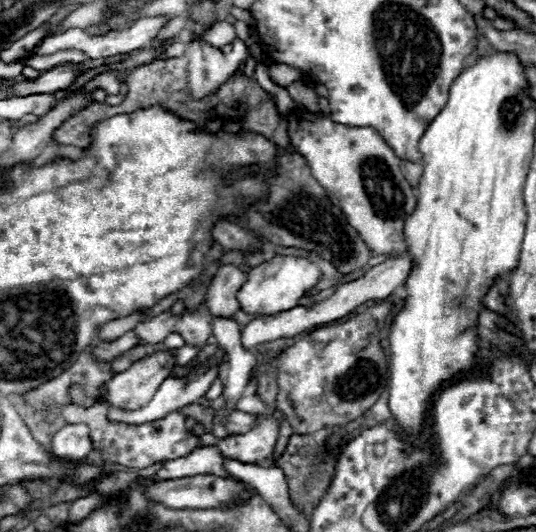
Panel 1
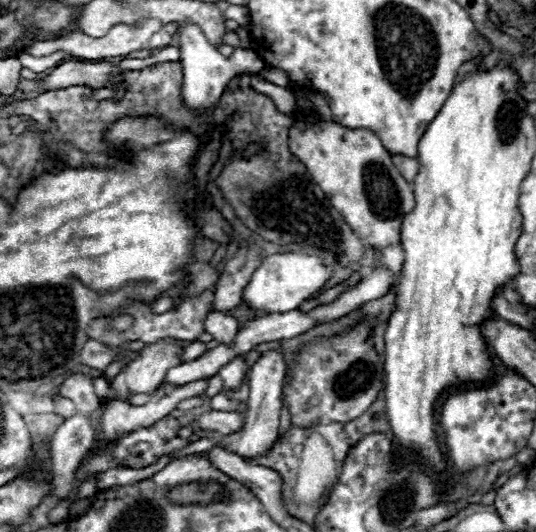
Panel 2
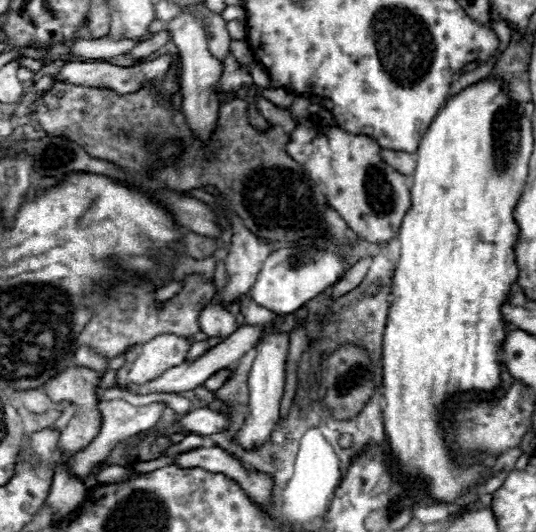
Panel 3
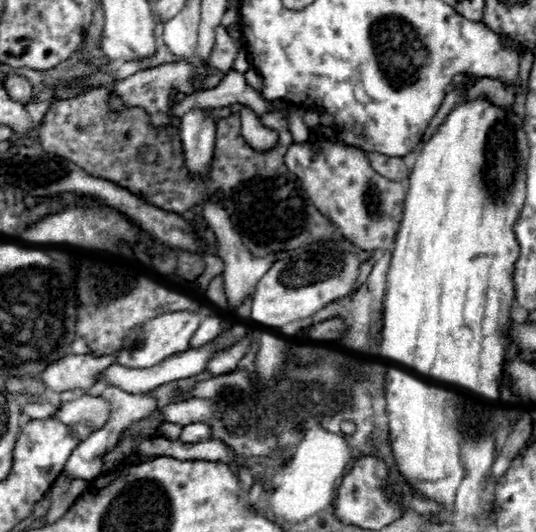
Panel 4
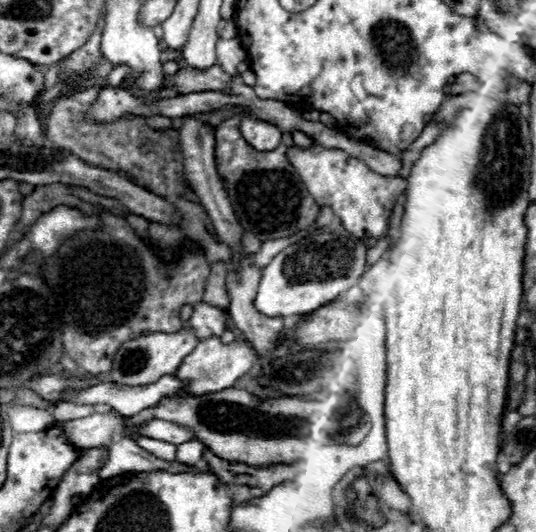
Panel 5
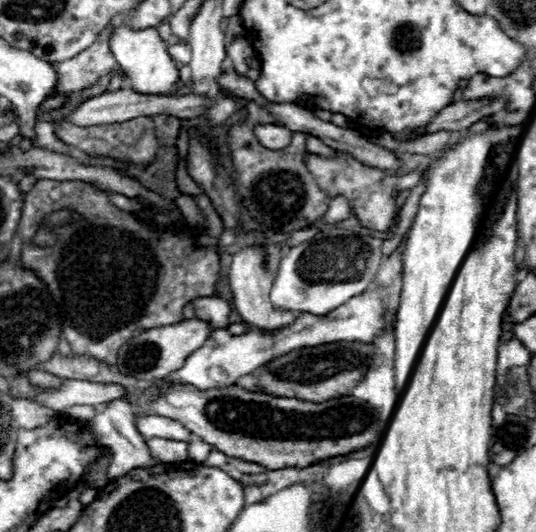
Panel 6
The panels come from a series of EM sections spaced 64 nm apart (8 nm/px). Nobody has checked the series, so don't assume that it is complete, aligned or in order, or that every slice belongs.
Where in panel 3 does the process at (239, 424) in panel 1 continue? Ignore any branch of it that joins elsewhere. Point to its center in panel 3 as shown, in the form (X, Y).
(205, 422)

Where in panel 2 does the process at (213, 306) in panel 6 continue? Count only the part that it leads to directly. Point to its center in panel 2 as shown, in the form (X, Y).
(224, 328)

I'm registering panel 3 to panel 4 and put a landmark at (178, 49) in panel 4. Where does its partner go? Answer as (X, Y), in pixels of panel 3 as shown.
(180, 43)

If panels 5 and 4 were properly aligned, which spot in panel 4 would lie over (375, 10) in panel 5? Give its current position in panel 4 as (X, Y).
(376, 10)

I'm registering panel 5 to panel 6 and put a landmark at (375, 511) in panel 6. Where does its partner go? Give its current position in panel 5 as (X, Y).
(388, 510)

